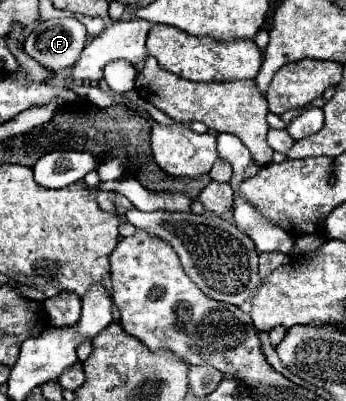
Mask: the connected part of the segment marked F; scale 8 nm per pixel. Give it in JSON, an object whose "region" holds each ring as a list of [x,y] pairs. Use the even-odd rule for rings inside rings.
{"region":[[[76,18],[40,22],[24,40],[24,50],[38,64],[58,72],[74,66],[86,44],[86,28]]]}

